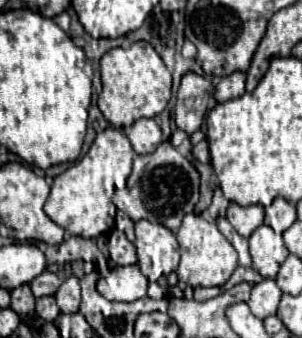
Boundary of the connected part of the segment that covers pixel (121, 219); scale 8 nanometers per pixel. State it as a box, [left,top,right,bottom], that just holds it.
[115,210,135,242]

